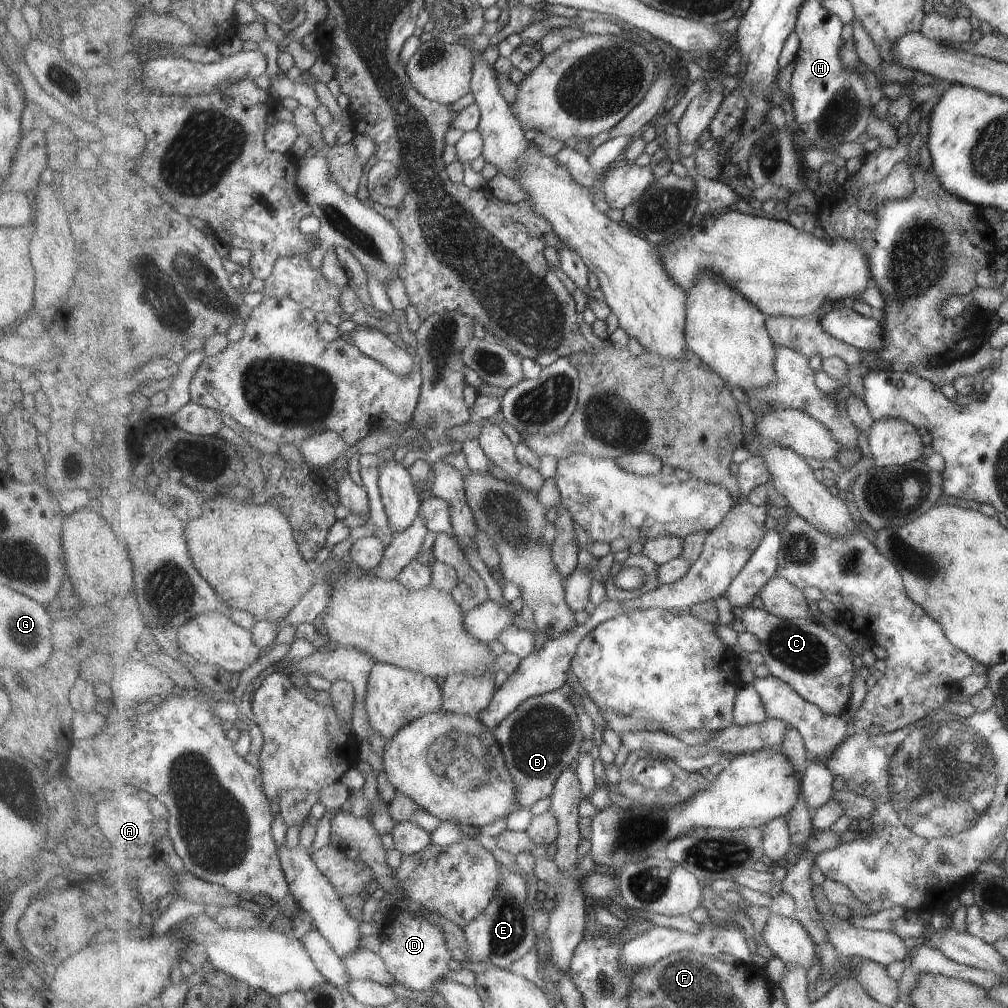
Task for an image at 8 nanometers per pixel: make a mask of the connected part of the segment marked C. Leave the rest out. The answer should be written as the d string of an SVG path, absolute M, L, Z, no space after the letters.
M731 603L733 618L741 621L746 629L760 641L760 653L764 658L766 667L776 678L793 686L808 702L819 706L829 717L846 715L849 700L851 700L851 682L855 678L857 668L853 664L854 652L848 644L845 644L839 636L823 628L817 620L785 619L770 614L766 609L757 610L753 606L733 606Z

